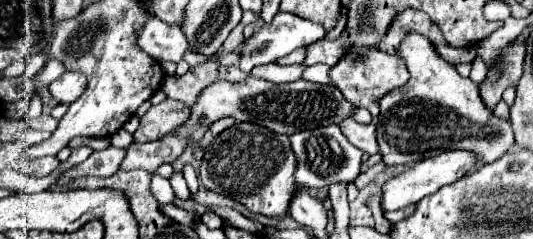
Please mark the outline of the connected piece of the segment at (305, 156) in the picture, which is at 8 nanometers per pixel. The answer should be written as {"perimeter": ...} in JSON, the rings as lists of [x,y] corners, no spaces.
{"perimeter":[[[322,126],[316,130],[302,130],[290,136],[290,146],[296,156],[294,178],[306,188],[326,188],[334,182],[352,182],[360,174],[362,150],[352,146],[338,126]]]}

